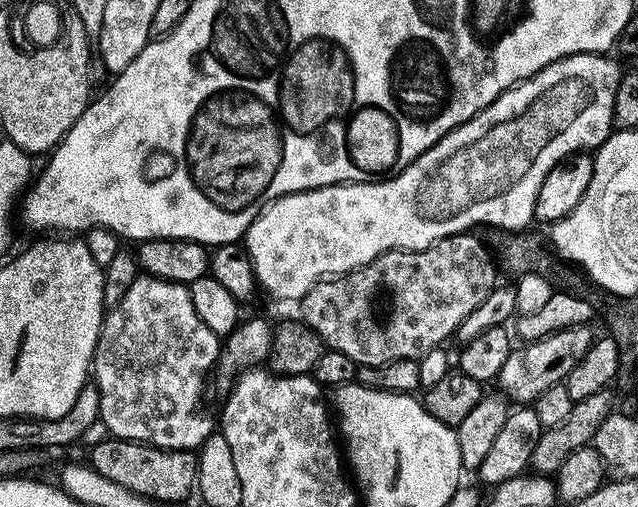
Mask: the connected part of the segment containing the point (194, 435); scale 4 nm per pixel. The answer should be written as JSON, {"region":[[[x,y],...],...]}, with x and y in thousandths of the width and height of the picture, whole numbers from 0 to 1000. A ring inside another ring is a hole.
{"region":[[[216,542],[201,564],[201,580],[165,617],[147,692],[144,757],[157,777],[158,842],[166,842],[180,868],[210,868],[265,892],[304,892],[315,884],[339,844],[337,822],[334,828],[326,815],[310,813],[310,795],[323,765],[323,740],[337,732],[343,688],[345,667],[313,635],[293,562]]]}

